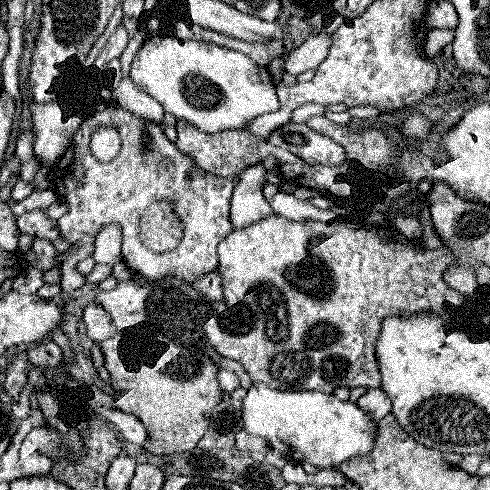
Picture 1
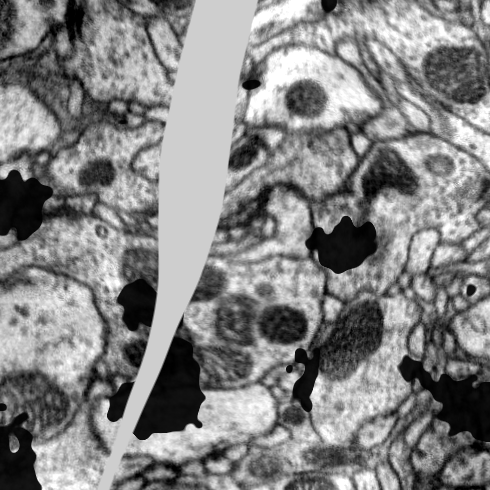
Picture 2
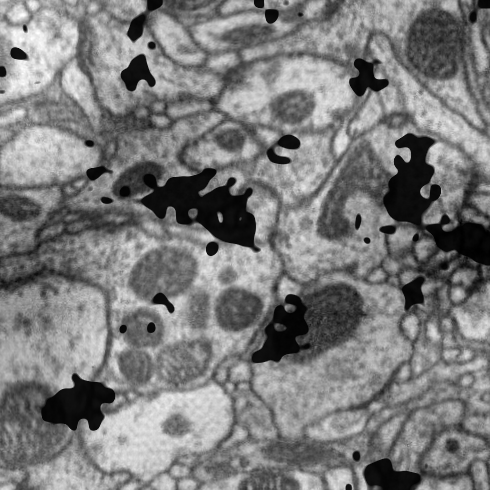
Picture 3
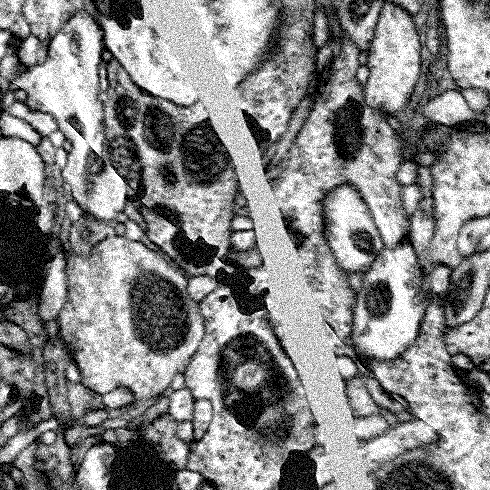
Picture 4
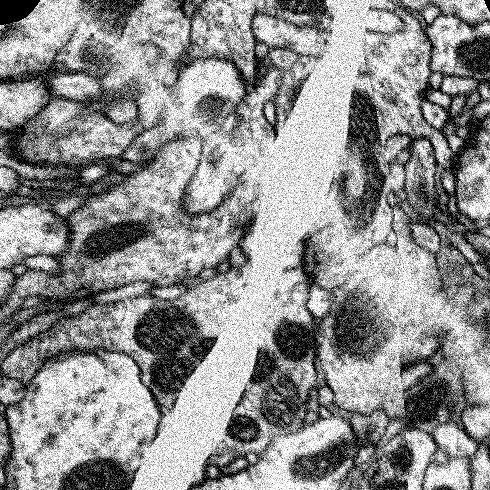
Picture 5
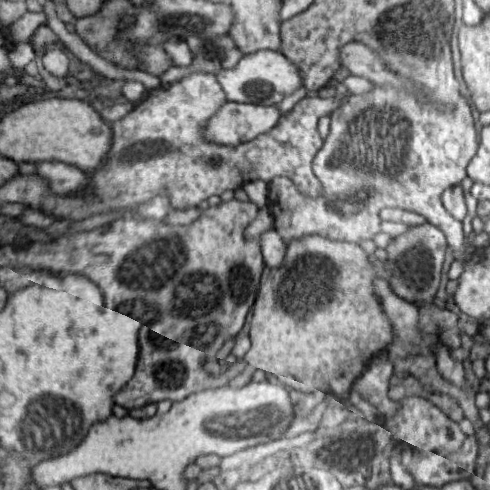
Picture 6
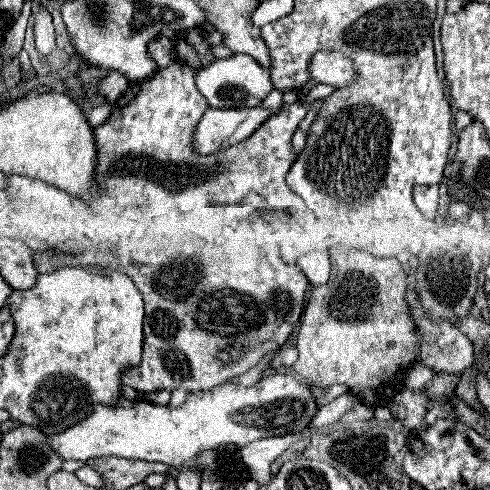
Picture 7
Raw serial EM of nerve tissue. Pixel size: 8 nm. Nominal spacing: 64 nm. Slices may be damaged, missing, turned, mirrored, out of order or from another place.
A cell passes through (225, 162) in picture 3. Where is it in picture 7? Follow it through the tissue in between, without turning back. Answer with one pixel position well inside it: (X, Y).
(219, 129)

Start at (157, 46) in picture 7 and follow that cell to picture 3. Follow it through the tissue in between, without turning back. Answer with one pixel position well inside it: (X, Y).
(174, 39)

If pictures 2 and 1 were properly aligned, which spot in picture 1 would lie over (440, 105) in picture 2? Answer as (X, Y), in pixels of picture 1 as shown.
(93, 53)

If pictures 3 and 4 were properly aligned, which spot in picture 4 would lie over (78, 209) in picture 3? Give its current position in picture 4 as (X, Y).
(340, 65)

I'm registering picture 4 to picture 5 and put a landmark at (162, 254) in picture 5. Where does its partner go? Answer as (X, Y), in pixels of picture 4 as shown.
(309, 166)

